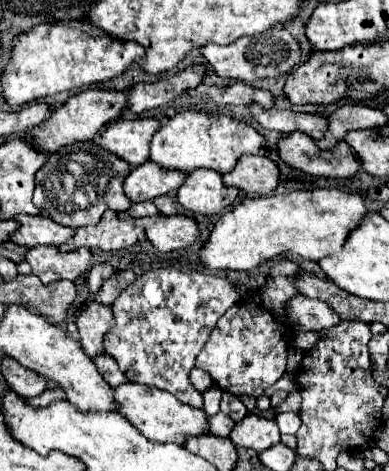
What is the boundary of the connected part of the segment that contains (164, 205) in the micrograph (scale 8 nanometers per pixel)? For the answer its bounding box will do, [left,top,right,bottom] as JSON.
[153,196,177,214]

